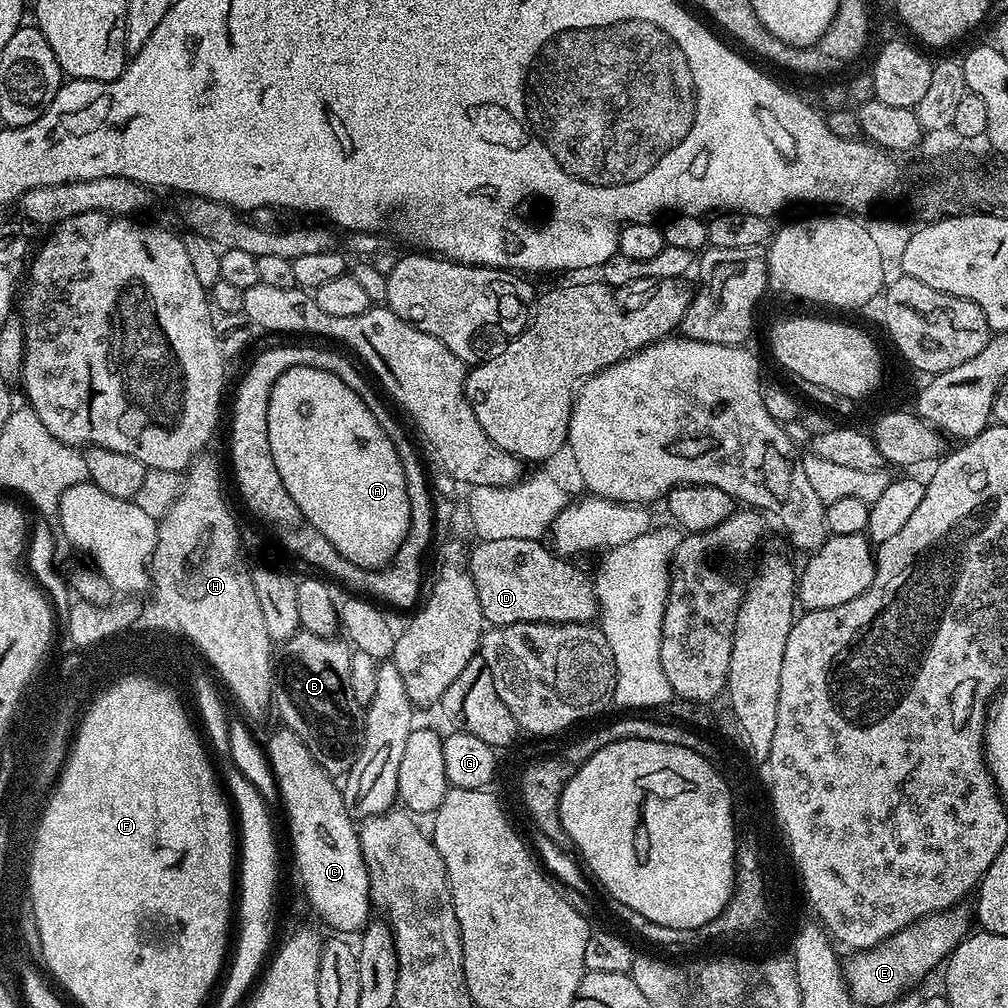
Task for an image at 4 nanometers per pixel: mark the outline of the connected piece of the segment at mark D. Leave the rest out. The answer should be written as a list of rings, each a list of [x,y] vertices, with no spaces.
[[[495,539],[494,541],[481,540],[476,544],[477,548],[471,549],[468,558],[468,569],[474,578],[474,590],[478,590],[478,602],[482,606],[482,614],[489,625],[499,626],[502,624],[521,624],[522,622],[542,622],[543,624],[586,624],[595,621],[598,616],[598,605],[596,602],[596,585],[593,577],[588,576],[580,568],[575,568],[575,563],[569,562],[565,557],[557,554],[551,547],[545,546],[540,540],[519,539]]]

